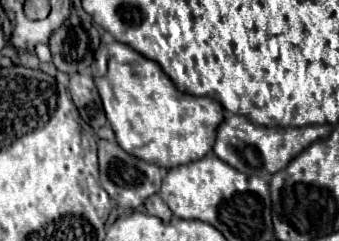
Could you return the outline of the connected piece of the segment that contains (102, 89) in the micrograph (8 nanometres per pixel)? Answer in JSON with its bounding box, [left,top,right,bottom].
[92,41,224,169]

